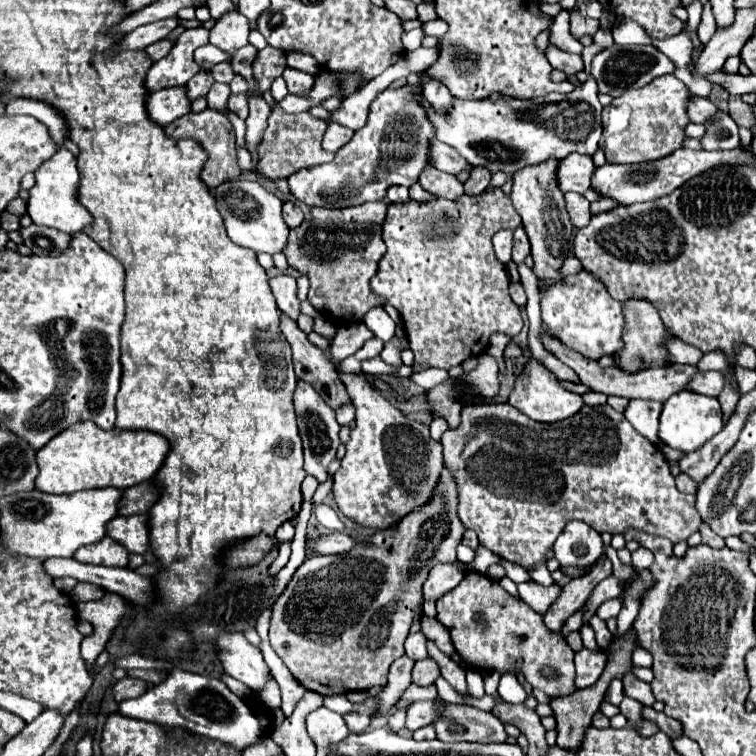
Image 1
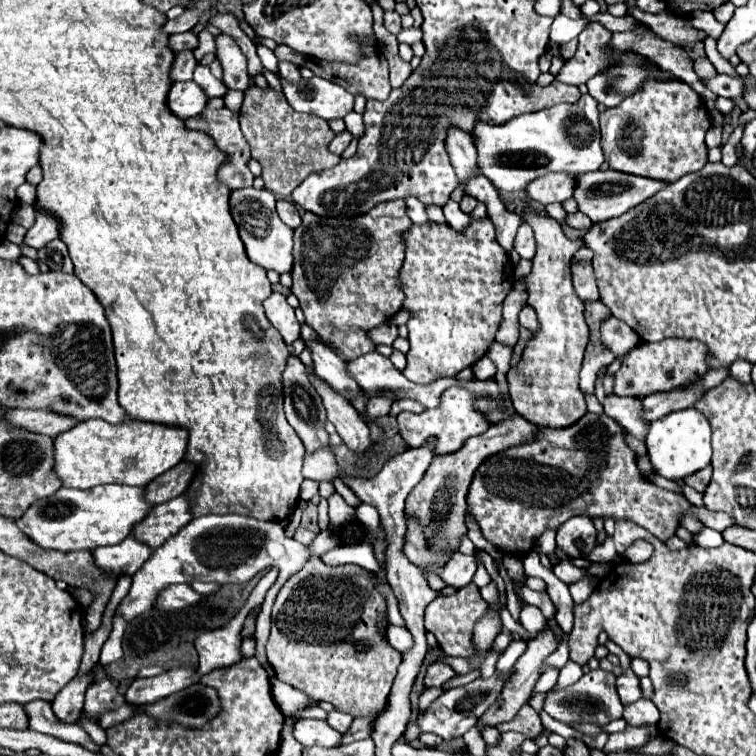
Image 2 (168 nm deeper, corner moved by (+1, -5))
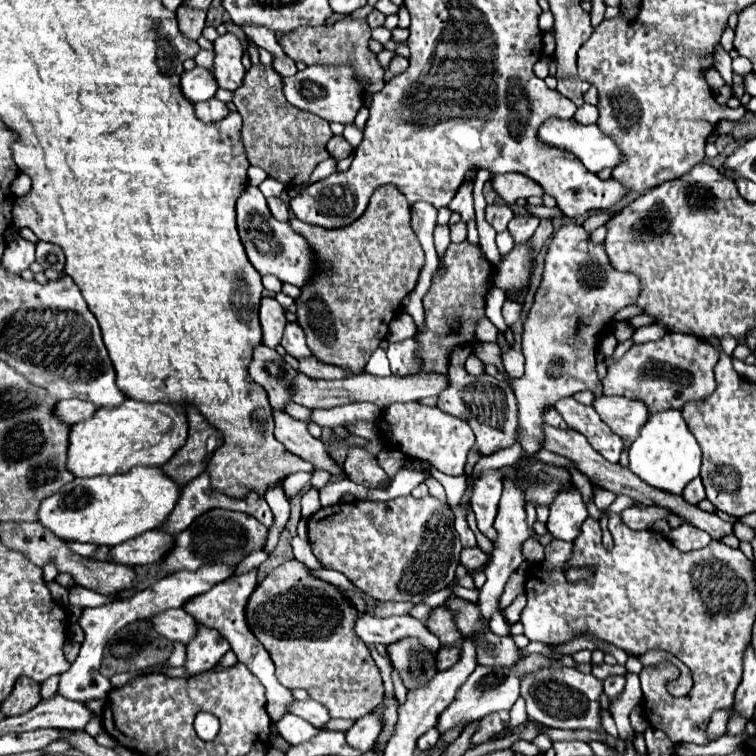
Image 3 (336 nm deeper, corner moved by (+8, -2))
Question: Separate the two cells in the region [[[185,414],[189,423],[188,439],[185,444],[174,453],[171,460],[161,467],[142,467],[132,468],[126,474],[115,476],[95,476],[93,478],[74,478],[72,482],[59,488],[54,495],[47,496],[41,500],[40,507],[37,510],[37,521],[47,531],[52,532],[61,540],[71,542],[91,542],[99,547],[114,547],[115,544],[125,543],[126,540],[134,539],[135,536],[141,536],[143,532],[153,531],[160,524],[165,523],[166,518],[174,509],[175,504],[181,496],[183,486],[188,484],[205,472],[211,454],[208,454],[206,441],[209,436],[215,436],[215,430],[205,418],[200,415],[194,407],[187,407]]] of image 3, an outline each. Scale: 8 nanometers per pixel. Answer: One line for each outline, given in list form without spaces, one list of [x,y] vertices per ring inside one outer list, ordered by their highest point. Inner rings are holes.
[[[187,407],[185,414],[189,423],[188,439],[174,453],[171,460],[161,466],[162,473],[183,487],[205,472],[211,454],[208,454],[206,441],[209,436],[215,436],[215,430],[194,407]]]
[[[137,466],[126,474],[74,478],[41,500],[36,520],[61,540],[114,547],[165,523],[181,490],[183,487],[163,474],[161,467]]]

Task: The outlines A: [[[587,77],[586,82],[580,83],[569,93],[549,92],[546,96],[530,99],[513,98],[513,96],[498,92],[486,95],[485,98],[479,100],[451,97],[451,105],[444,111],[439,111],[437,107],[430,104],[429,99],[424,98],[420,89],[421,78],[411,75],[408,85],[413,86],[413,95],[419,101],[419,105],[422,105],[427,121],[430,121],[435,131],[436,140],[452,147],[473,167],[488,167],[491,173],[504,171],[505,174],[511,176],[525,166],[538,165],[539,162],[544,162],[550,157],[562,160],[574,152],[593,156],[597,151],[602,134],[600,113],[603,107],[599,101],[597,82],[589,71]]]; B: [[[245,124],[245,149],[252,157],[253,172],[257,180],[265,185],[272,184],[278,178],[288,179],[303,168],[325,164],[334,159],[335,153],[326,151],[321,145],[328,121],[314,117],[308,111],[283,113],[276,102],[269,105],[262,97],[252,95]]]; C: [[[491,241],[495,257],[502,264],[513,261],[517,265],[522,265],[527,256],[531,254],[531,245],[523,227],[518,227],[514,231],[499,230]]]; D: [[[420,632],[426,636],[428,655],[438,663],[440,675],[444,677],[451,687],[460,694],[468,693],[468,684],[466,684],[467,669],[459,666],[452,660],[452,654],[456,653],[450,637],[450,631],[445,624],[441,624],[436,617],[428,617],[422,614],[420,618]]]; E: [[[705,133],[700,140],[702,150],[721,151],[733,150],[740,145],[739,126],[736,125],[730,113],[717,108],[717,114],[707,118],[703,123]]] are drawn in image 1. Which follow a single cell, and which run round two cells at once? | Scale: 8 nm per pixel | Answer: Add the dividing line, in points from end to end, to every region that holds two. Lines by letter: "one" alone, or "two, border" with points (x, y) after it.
A: one
B: two, border (271, 105), (266, 127), (258, 145), (257, 168), (272, 182)
C: two, border (513, 231), (512, 246), (511, 260)
D: two, border (426, 638), (428, 637), (450, 657)
E: one

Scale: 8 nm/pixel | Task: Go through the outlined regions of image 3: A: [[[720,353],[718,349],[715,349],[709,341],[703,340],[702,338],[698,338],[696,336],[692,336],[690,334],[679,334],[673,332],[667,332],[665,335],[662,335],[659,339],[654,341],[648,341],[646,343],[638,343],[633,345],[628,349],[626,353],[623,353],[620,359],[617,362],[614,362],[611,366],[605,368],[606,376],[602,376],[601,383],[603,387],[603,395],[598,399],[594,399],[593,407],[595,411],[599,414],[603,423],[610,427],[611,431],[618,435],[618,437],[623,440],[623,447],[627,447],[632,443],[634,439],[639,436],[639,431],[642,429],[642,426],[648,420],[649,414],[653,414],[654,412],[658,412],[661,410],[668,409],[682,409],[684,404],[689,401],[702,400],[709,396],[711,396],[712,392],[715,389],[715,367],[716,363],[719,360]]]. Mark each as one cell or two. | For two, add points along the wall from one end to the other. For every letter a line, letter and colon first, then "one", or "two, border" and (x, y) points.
A: two, border (603, 395), (623, 395), (628, 398), (641, 399), (646, 404), (649, 413)

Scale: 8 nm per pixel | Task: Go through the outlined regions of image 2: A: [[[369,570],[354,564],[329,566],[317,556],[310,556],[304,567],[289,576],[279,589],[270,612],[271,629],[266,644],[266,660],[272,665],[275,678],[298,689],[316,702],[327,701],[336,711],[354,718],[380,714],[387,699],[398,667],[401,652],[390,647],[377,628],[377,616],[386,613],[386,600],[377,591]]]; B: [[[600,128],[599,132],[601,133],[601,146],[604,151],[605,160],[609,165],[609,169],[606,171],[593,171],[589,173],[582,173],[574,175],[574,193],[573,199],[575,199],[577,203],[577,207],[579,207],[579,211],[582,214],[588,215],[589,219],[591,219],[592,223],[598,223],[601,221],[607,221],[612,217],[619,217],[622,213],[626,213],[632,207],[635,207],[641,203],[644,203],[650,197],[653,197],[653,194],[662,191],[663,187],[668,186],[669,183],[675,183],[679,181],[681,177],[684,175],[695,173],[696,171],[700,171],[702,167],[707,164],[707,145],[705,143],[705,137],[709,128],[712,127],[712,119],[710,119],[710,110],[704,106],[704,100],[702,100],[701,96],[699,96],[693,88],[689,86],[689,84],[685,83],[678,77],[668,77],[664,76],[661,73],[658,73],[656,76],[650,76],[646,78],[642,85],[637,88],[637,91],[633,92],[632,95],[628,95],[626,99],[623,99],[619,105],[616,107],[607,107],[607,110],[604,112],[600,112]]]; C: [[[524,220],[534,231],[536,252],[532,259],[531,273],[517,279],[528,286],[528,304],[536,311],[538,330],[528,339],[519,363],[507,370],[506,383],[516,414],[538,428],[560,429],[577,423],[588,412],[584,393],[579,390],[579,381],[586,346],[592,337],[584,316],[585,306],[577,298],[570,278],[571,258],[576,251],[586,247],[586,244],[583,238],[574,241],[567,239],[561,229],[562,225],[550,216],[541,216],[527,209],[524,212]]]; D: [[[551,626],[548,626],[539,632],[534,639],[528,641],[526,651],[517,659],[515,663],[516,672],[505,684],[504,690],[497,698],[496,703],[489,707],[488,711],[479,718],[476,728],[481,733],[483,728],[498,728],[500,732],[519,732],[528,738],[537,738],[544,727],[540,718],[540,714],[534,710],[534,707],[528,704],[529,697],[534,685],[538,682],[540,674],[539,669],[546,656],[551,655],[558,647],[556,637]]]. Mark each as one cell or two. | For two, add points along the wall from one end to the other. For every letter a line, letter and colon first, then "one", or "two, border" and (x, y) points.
A: one
B: two, border (609, 168), (629, 174), (655, 178), (667, 184)
C: one
D: two, border (527, 704), (512, 717), (498, 727)

